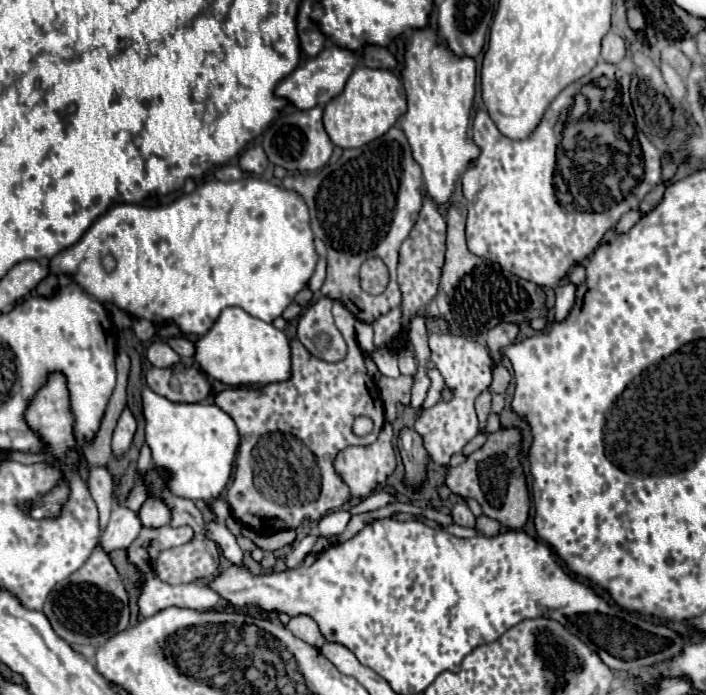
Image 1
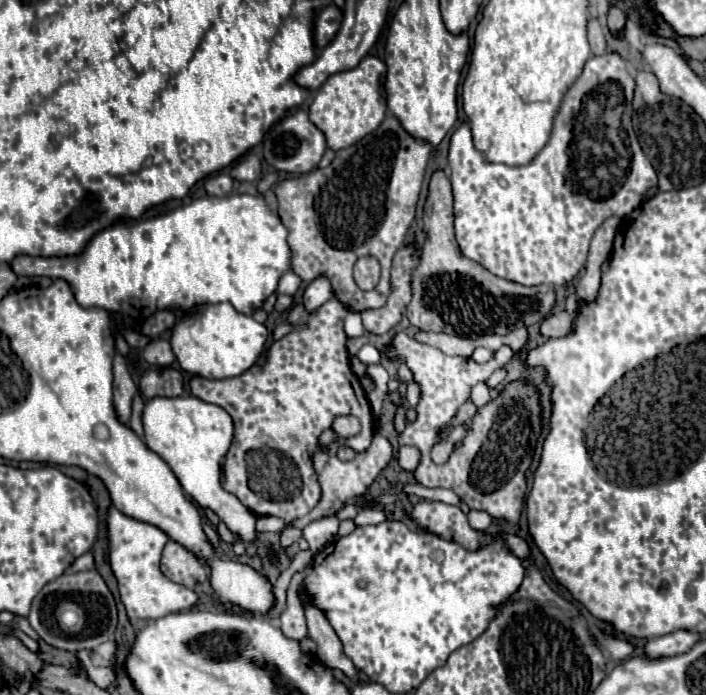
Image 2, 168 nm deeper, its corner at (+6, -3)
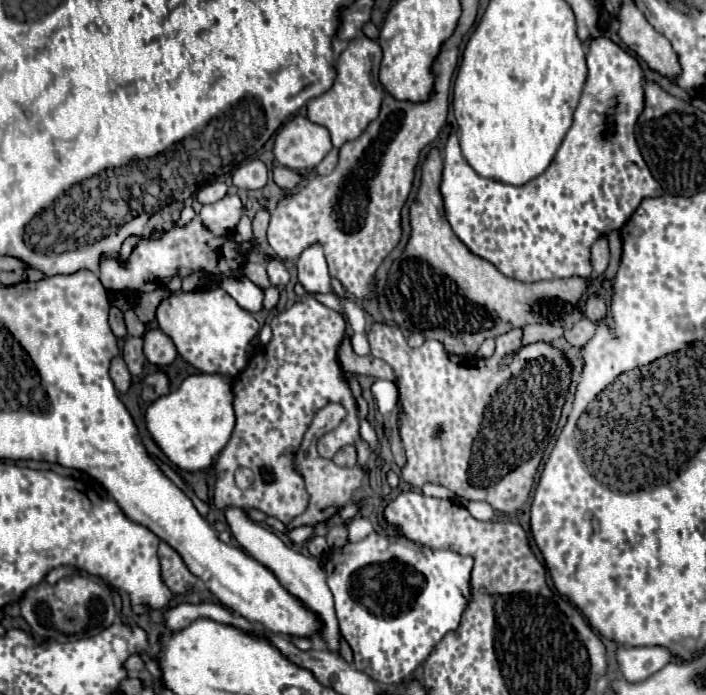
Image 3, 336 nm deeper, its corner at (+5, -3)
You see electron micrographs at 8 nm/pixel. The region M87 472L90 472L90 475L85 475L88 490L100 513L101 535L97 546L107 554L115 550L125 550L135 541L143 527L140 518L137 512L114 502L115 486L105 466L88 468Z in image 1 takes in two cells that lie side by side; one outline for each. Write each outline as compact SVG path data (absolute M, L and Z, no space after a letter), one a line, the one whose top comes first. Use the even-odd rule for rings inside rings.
M105 466L88 468L87 472L90 472L90 475L85 475L88 490L90 490L92 499L96 502L100 513L100 528L104 530L109 521L111 507L113 507L115 486L110 472L108 472Z
M113 502L109 521L105 529L101 530L97 546L107 554L115 550L125 550L135 541L141 527L143 526L137 512Z

